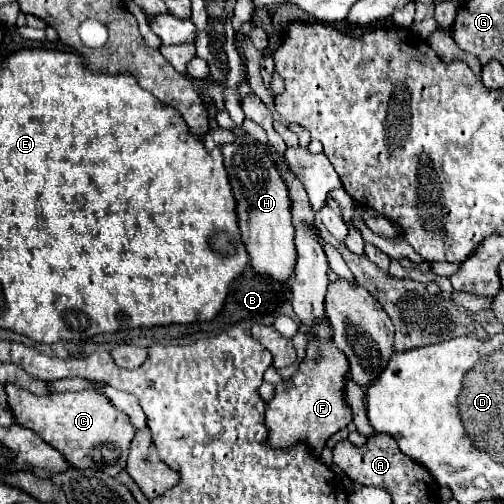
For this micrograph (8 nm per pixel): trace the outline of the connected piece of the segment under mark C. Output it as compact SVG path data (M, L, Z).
M10 382L4 384L4 390L8 394L8 406L16 422L36 432L44 442L62 452L64 458L72 462L76 468L102 470L110 476L116 476L126 468L128 448L136 430L128 424L128 418L122 412L118 412L100 392L82 390L38 396Z

